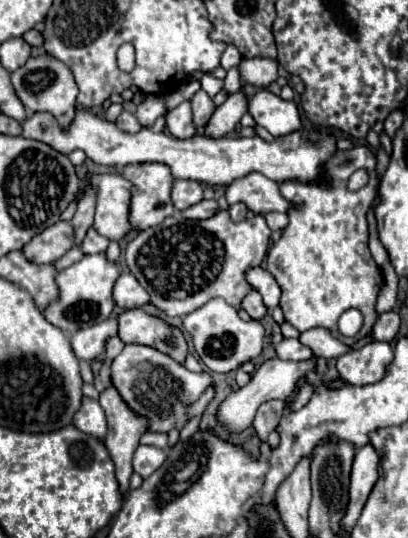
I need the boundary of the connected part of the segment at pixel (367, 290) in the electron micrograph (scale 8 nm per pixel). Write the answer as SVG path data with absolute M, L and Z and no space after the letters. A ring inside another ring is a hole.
M356 146L352 150L338 150L326 164L324 168L324 174L328 178L328 186L324 184L302 184L302 182L282 182L280 184L280 190L282 190L282 196L294 204L298 204L298 208L292 208L288 212L288 226L282 230L282 236L280 240L270 248L268 252L268 258L266 258L266 270L276 278L278 286L284 290L284 298L280 298L280 308L284 310L284 316L286 320L298 328L300 332L304 330L310 330L310 328L316 328L316 326L324 326L328 330L332 330L336 334L336 338L344 344L354 344L356 340L364 338L374 322L376 322L376 298L378 298L378 292L380 288L384 286L384 278L382 278L382 270L378 268L378 264L374 262L370 250L368 250L368 222L366 222L366 212L378 192L378 176L374 172L374 166L376 166L376 156L370 148L366 146ZM358 168L364 168L370 176L366 188L360 188L358 192L350 192L346 188L348 184L348 178L354 170ZM350 308L356 308L362 312L364 316L364 326L362 330L354 336L354 338L346 338L338 332L338 318L350 310Z

